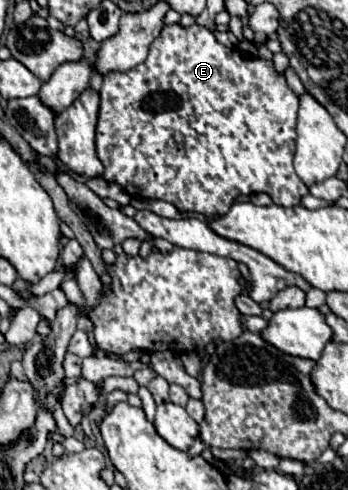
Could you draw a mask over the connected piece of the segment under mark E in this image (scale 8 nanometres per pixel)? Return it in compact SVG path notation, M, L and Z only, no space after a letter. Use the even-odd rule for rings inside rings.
M179 24L165 26L161 30L161 34L153 40L153 44L149 48L149 56L145 62L131 68L129 72L123 72L123 74L111 72L103 78L101 110L99 110L99 122L97 122L97 156L105 166L103 178L107 182L117 182L119 186L123 186L123 190L127 188L129 196L133 196L133 198L165 200L165 202L171 202L179 210L189 210L189 212L197 212L203 216L213 216L213 214L223 216L229 212L233 200L239 194L249 196L253 192L267 192L271 196L271 200L279 206L287 206L287 208L297 206L299 200L309 192L307 186L301 182L301 178L293 170L293 152L295 152L295 138L297 138L297 134L295 134L297 106L299 106L299 98L289 90L285 76L275 72L271 60L243 58L237 50L219 44L215 40L213 32L209 32L197 24L193 24L189 28L183 28ZM175 132L181 132L181 136L183 136L181 146L177 146L177 142L173 140Z

